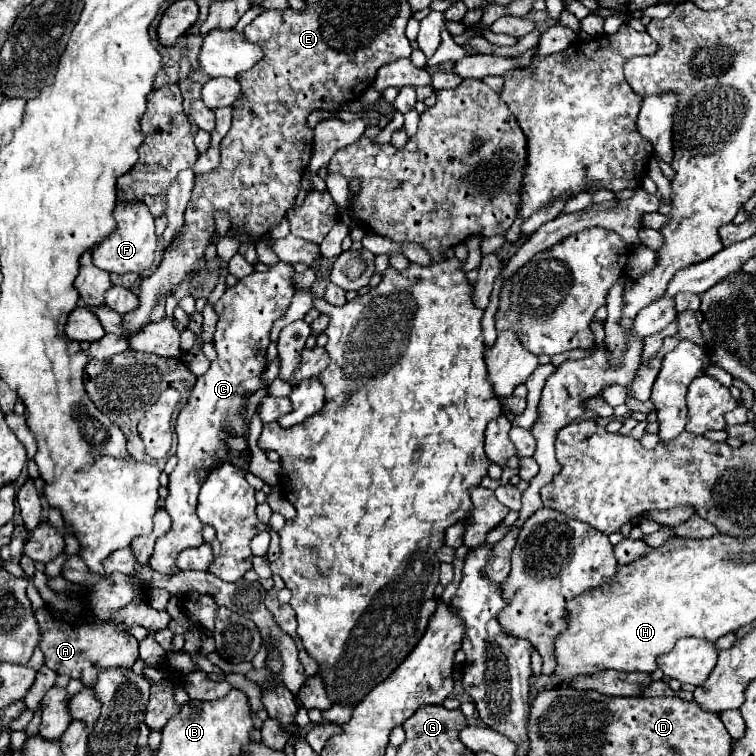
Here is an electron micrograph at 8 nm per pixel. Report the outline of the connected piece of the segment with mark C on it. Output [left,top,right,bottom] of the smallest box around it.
[149,262,295,574]

